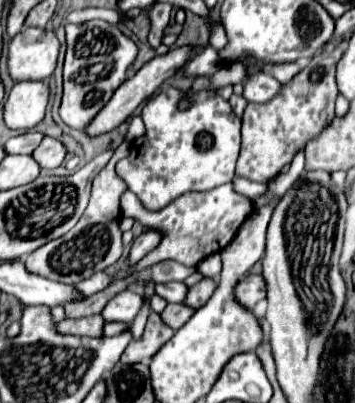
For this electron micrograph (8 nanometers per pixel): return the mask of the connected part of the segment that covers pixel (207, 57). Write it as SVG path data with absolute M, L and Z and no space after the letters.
M208 45L206 49L202 49L194 59L190 59L190 63L188 63L188 67L186 67L186 73L188 75L202 75L202 73L206 73L206 75L214 75L218 69L222 67L222 59L220 59L220 55L218 55L218 51L212 47L212 45Z

